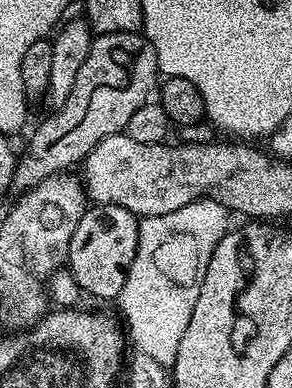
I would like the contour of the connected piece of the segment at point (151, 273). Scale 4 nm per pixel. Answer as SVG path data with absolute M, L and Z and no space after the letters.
M203 199L188 203L188 207L180 207L180 211L172 211L168 215L143 217L139 220L136 255L124 279L124 287L116 298L116 305L124 322L129 344L131 341L137 352L156 359L156 363L173 366L180 339L184 339L184 331L192 319L192 307L196 307L196 299L200 299L200 283L204 283L208 259L212 259L212 251L216 251L220 239L228 231L226 217L228 218L228 210L220 202Z

